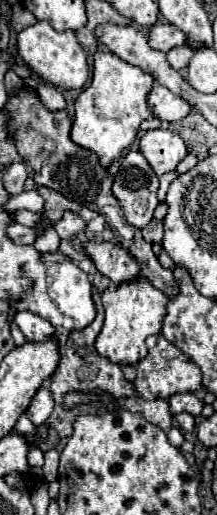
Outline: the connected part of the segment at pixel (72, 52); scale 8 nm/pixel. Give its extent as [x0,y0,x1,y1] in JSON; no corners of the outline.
[17,22,89,90]

